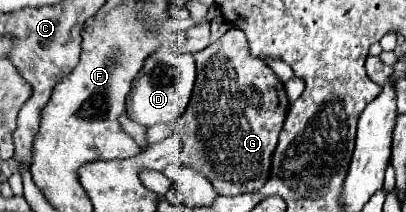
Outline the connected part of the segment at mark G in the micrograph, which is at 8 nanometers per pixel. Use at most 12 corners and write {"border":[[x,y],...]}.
{"border":[[230,28],[194,58],[180,160],[258,192],[284,84]]}

